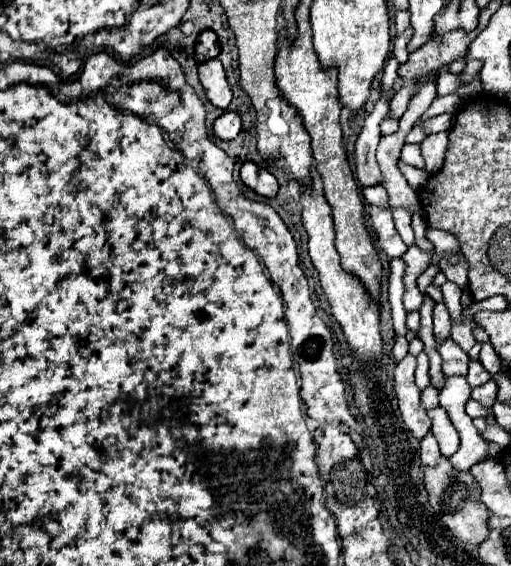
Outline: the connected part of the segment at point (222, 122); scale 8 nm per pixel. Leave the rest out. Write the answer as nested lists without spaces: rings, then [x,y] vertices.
[[[226,111],[222,117],[218,117],[214,121],[212,131],[214,131],[216,139],[224,139],[224,141],[236,139],[236,135],[240,133],[240,115],[232,113],[232,111]]]

